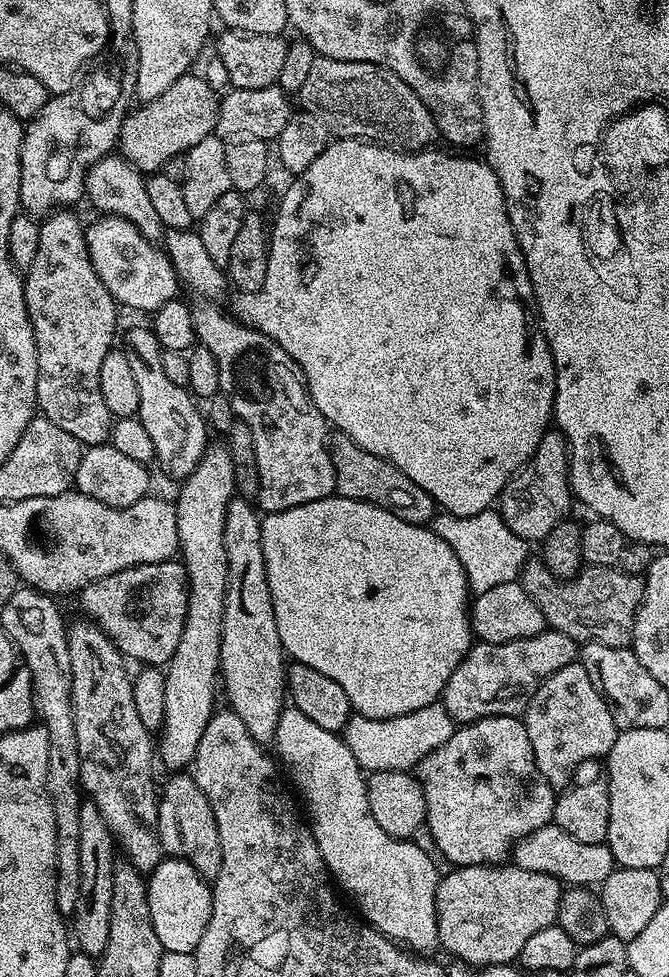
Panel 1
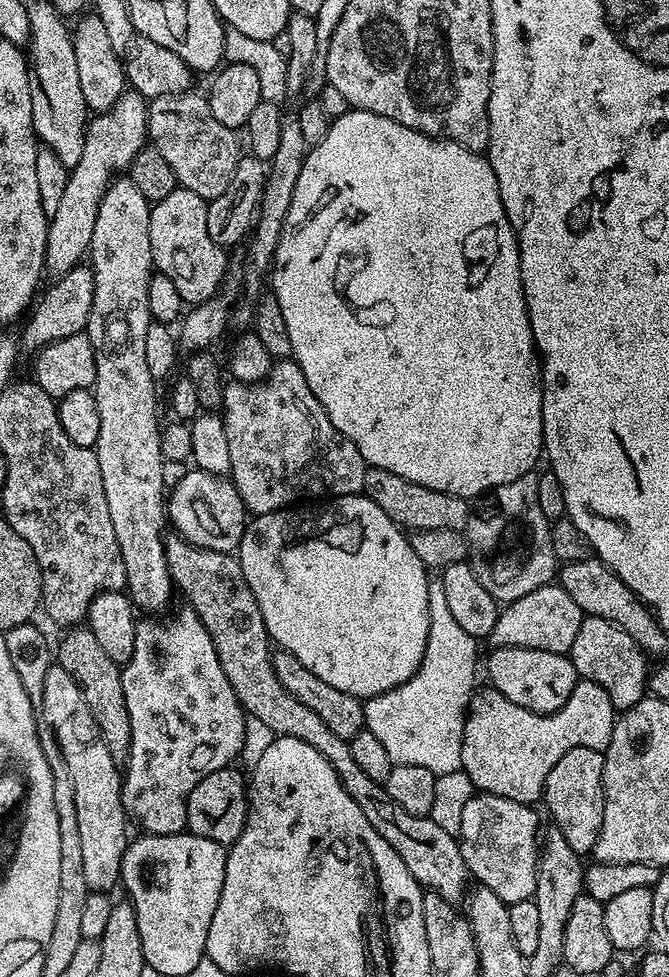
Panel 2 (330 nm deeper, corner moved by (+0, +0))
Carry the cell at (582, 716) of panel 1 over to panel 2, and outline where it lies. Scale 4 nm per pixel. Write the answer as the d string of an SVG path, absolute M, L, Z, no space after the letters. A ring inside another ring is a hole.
M492 648L488 656L488 676L495 688L510 702L545 716L556 712L577 691L578 677L571 659L562 652L547 652L533 648Z

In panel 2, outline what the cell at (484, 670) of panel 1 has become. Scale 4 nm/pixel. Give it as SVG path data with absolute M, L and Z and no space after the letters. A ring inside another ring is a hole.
M559 583L544 584L538 590L503 605L498 614L498 622L494 622L494 630L486 640L492 648L533 648L568 654L572 651L578 626L582 626L585 615L586 613L578 606L578 602L574 602L574 598L570 598L570 594L566 594L566 590L560 587Z

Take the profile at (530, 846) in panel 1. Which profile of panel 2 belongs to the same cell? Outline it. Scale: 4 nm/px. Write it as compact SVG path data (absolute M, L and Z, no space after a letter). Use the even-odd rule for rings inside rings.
M489 792L472 795L463 807L458 839L471 879L477 885L494 890L507 905L533 899L536 895L536 867L541 845L538 837L542 832L536 810Z

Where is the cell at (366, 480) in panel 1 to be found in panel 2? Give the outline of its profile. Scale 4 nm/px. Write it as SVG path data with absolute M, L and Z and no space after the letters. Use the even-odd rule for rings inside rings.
M369 467L364 479L363 495L369 496L378 506L382 506L384 513L405 530L412 532L443 528L463 530L468 525L470 504L465 497L418 486L418 482L398 478L398 474L390 474L390 470Z

